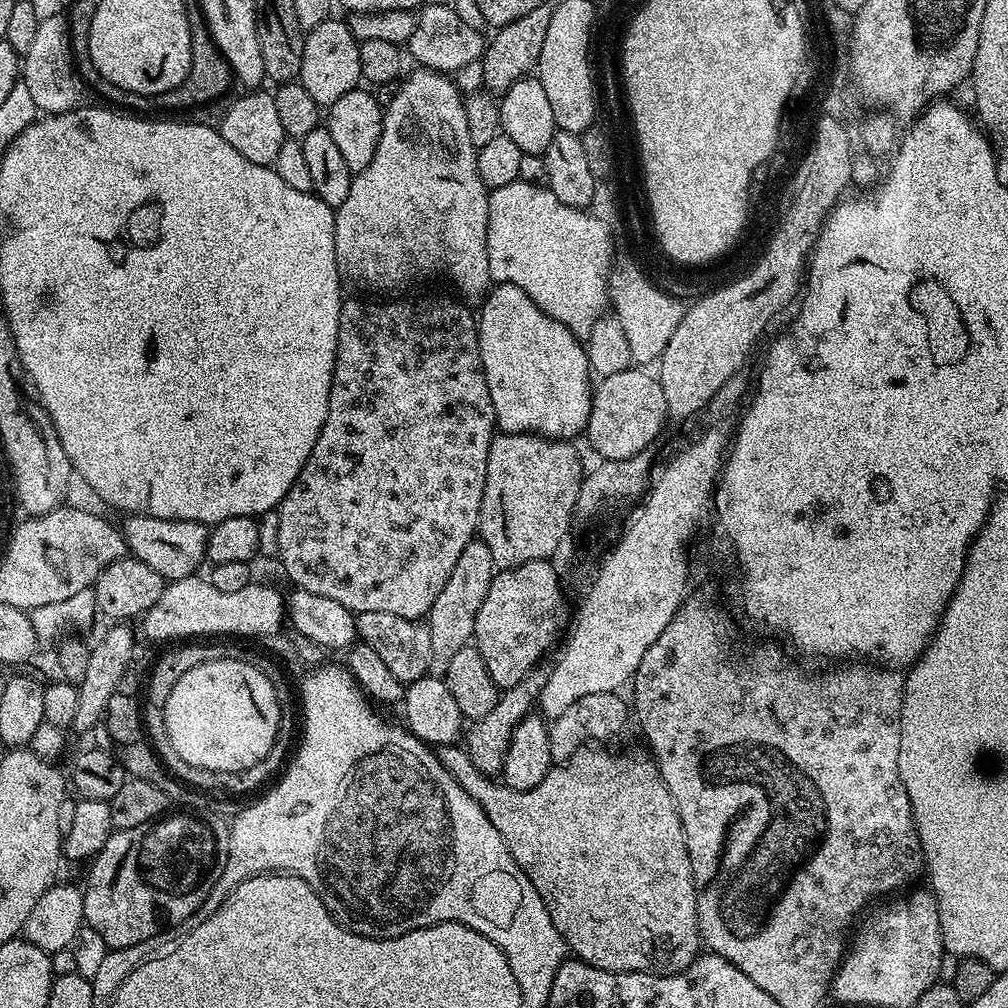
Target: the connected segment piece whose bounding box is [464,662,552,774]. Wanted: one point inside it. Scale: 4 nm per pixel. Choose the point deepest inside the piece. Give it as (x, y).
(486, 740)

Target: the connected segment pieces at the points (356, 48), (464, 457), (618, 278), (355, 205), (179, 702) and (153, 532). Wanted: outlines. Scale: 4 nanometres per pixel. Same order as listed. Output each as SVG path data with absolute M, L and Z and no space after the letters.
M329 18L307 32L302 50L302 70L298 83L319 106L331 106L342 94L354 91L361 83L360 45L343 19Z
M345 299L340 306L340 321L338 322L338 350L336 351L336 365L332 375L332 385L330 386L330 402L328 403L328 413L326 422L318 434L318 442L314 442L314 450L310 450L310 458L306 458L306 466L302 466L300 477L290 486L290 490L284 496L284 501L280 504L276 516L276 548L280 551L280 564L284 567L284 572L293 580L295 587L302 591L309 591L314 595L322 595L323 598L332 598L340 602L353 614L365 612L366 610L382 610L385 614L398 614L398 618L407 620L420 620L427 617L430 606L434 606L434 598L446 586L446 578L450 578L450 570L454 570L454 562L458 562L462 550L470 543L478 532L480 523L480 507L482 506L482 494L486 486L486 458L490 454L492 437L497 431L496 415L494 406L490 402L490 390L486 386L486 374L480 361L480 347L478 346L477 317L474 315L467 303L456 300L420 300L417 304L363 304L360 300Z
M627 262L621 268L619 265L608 276L608 296L615 316L622 322L633 361L640 366L655 365L666 350L666 342L670 342L670 334L678 330L678 322L682 322L686 311L685 305L667 292L652 291L632 262Z
M417 67L399 81L393 101L383 109L384 121L382 134L378 138L378 146L374 150L374 158L370 158L370 166L366 166L353 175L350 182L350 194L346 194L346 202L335 209L336 225L334 226L334 250L336 265L341 277L360 288L373 288L376 292L384 292L387 288L400 288L403 284L412 284L423 276L445 276L465 301L473 302L493 283L490 278L490 258L486 246L488 233L488 194L490 189L482 182L482 174L478 174L476 153L478 149L470 138L470 126L466 122L464 96L456 89L455 79L449 78L443 72L431 72L426 68Z
M211 660L202 666L194 666L194 670L186 670L162 707L166 734L170 734L174 750L178 750L190 766L215 772L241 772L254 766L254 762L262 762L262 758L270 754L270 746L274 746L282 715L276 691L266 674L241 660Z
M129 515L122 524L124 543L127 551L135 558L146 562L150 570L165 580L181 580L187 576L197 575L200 563L205 563L208 554L209 525L189 520L163 520L149 516Z

